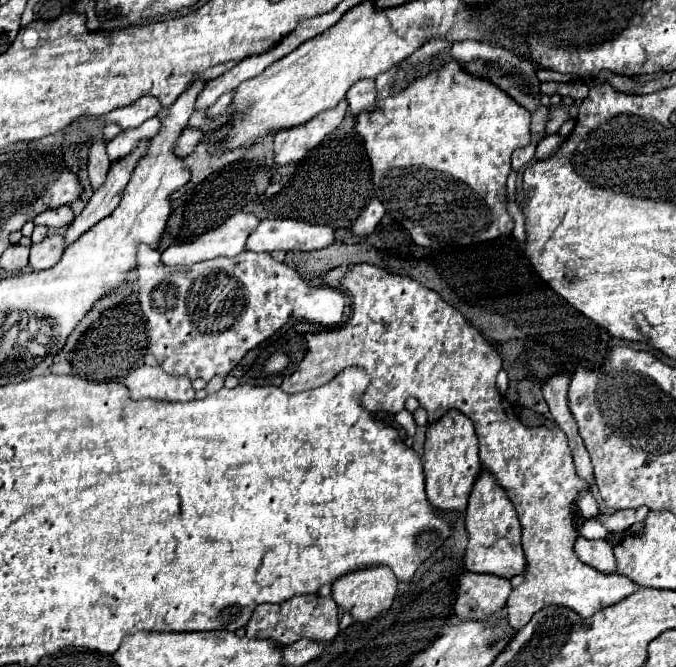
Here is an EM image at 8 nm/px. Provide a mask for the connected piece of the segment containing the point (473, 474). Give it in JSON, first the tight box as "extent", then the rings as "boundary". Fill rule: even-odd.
{"extent":[423,410,481,512],"boundary":[[[449,410],[443,418],[427,426],[423,470],[427,484],[427,500],[437,510],[457,510],[465,512],[471,486],[481,472],[481,462],[477,454],[477,436],[473,422],[459,410]]]}

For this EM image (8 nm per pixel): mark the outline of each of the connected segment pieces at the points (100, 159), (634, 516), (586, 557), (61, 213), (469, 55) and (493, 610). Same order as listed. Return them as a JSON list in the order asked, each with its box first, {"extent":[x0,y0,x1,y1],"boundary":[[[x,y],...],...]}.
[{"extent":[89,140,111,190],"boundary":[[[103,140],[93,142],[93,146],[89,150],[89,182],[91,182],[93,190],[99,190],[105,184],[109,166],[111,166],[111,160],[107,158],[105,142]]]},{"extent":[599,506,649,532],"boundary":[[[641,506],[641,508],[631,508],[631,510],[617,510],[613,514],[601,516],[599,514],[599,522],[609,530],[609,532],[625,532],[629,530],[633,524],[639,524],[647,518],[649,508]]]},{"extent":[575,536,617,572],"boundary":[[[583,536],[575,542],[575,554],[589,566],[593,566],[599,572],[617,572],[613,548],[605,540],[587,540]]]},{"extent":[33,204,75,228],"boundary":[[[65,204],[65,206],[49,208],[49,210],[41,212],[39,216],[33,218],[33,224],[43,224],[43,226],[49,226],[49,228],[65,228],[67,224],[73,222],[73,218],[75,218],[75,214]]]},{"extent":[447,40,549,172],"boundary":[[[473,40],[451,44],[447,50],[447,56],[451,60],[457,60],[467,74],[495,84],[505,94],[509,94],[519,106],[529,110],[529,114],[531,114],[531,142],[525,148],[521,148],[519,152],[513,152],[513,158],[511,158],[511,166],[517,172],[521,166],[525,166],[533,158],[537,144],[545,136],[545,124],[547,124],[547,116],[549,116],[549,110],[541,104],[541,82],[537,78],[537,68],[533,66],[531,60],[525,60],[505,48],[497,48],[497,46],[489,46],[485,42],[473,42]]]},{"extent":[455,572,511,620],"boundary":[[[465,572],[459,580],[455,614],[459,620],[485,620],[505,610],[511,582],[493,574]]]}]

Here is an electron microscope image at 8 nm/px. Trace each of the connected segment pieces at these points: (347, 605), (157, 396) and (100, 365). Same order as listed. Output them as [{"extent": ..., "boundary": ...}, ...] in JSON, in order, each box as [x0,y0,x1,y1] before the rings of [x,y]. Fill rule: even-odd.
[{"extent":[333,568,397,624],"boundary":[[[365,568],[365,572],[353,572],[353,576],[343,576],[333,584],[333,600],[359,624],[367,624],[387,612],[395,600],[395,592],[397,580],[389,568]]]},{"extent":[125,366,195,402],"boundary":[[[139,366],[125,378],[125,386],[131,392],[133,400],[173,400],[173,402],[185,402],[195,398],[195,390],[191,388],[191,380],[187,376],[171,376],[161,366]]]},{"extent":[59,300,147,382],"boundary":[[[125,300],[117,306],[99,308],[97,312],[93,306],[75,326],[75,332],[69,334],[65,346],[59,352],[69,360],[71,374],[95,382],[107,382],[123,380],[131,368],[137,368],[141,364],[139,342],[147,342],[147,322],[139,310],[141,308],[137,300]]]}]

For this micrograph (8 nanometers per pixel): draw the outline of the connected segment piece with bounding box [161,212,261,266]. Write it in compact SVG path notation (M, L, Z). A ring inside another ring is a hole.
M237 212L221 226L209 230L189 244L171 244L163 254L163 264L191 266L201 260L213 260L217 256L237 256L247 250L247 238L261 220L249 212Z

